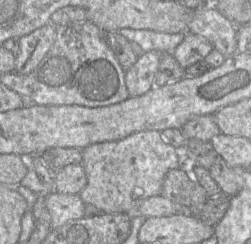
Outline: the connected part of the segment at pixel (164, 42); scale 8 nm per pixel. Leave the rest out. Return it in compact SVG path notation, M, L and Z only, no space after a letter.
M121 28L117 32L128 41L137 43L143 52L161 51L172 54L185 37L185 33L169 34L130 28Z

